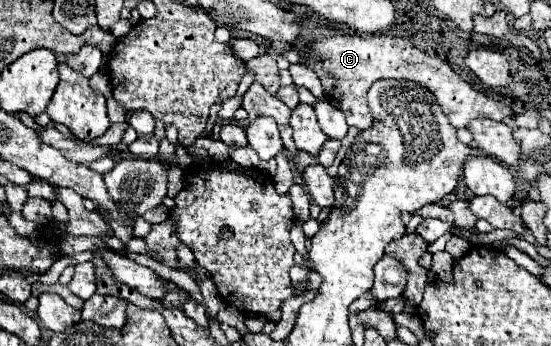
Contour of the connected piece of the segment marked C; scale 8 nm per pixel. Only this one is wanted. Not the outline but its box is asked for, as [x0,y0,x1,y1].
[307,35,513,131]

